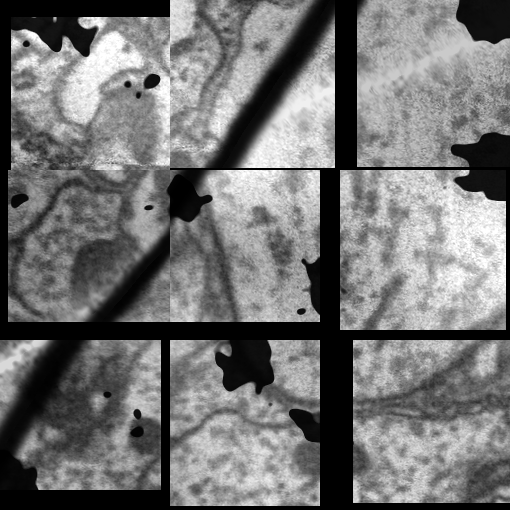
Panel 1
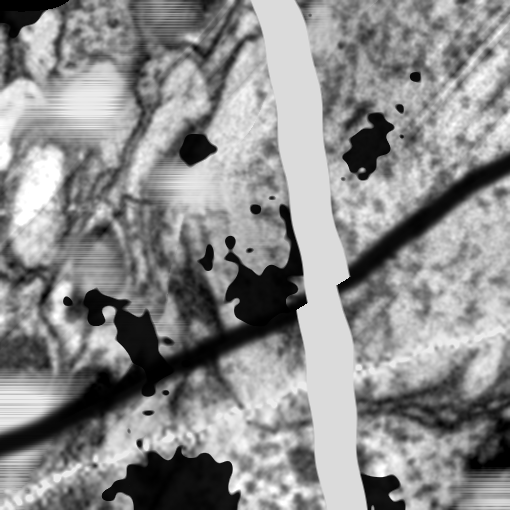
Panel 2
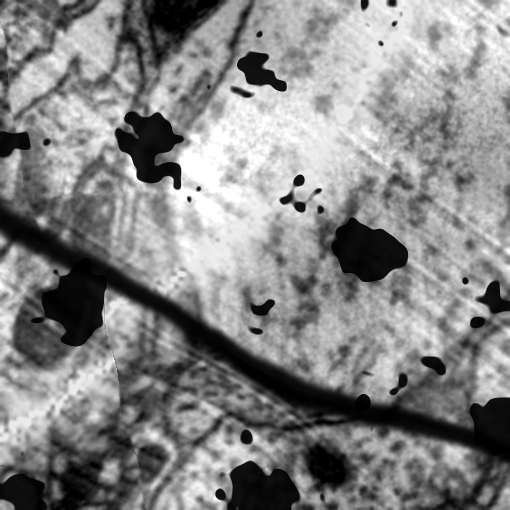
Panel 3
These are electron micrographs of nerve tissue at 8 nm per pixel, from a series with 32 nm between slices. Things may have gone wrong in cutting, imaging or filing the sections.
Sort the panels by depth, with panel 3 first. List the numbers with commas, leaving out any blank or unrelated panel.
3, 1, 2

